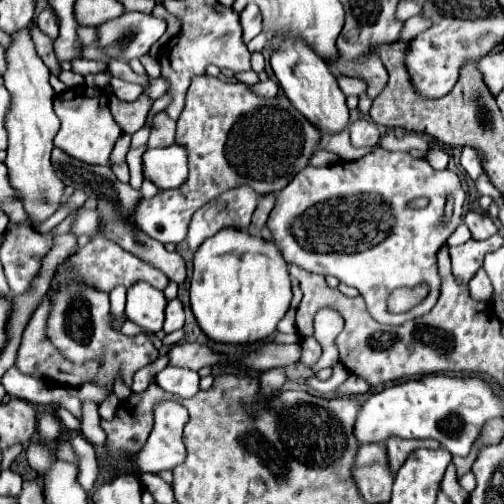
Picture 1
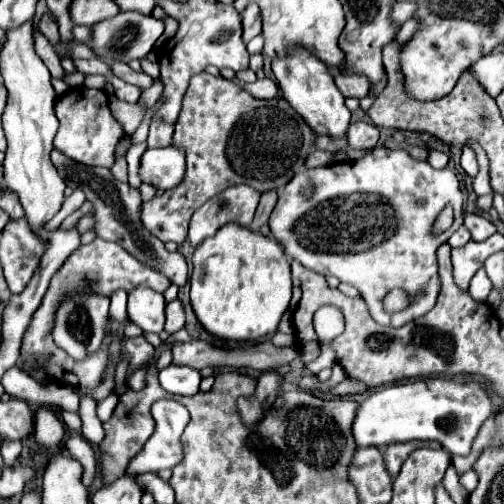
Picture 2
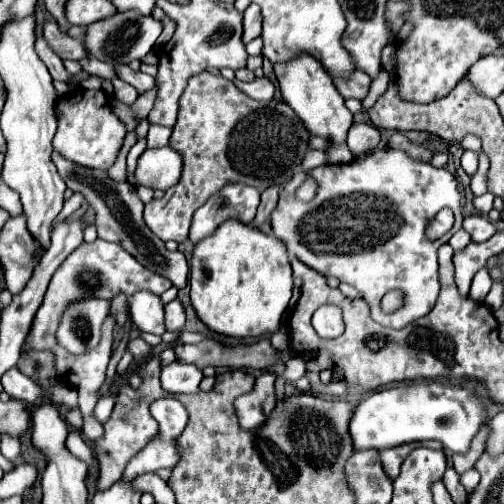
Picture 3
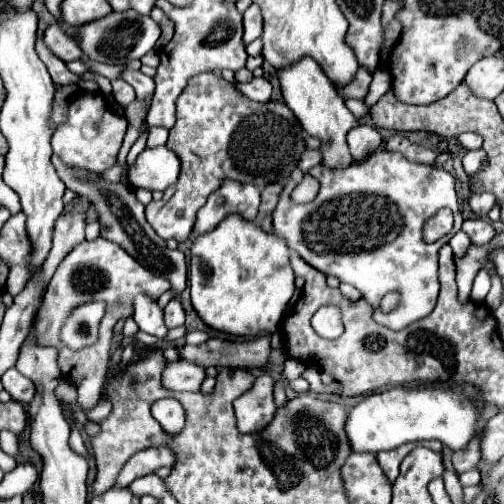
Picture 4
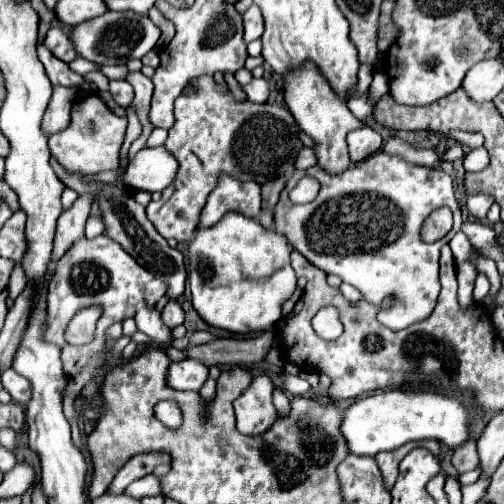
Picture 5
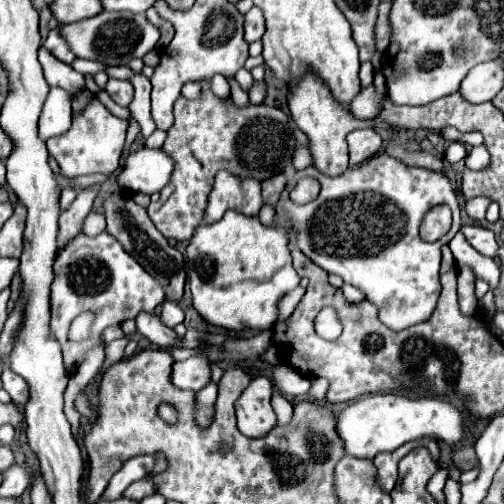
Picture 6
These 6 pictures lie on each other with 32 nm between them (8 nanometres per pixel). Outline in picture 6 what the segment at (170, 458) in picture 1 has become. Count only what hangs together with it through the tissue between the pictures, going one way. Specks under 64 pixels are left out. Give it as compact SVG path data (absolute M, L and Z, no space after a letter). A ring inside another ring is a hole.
M160 404L160 406L158 406L158 414L164 418L166 424L176 424L176 422L178 422L178 412L176 412L176 408L170 406L170 404ZM134 456L134 458L130 458L116 474L114 474L114 478L110 480L110 484L108 484L108 488L106 488L106 492L102 494L104 498L108 498L108 500L112 500L112 498L120 498L122 496L122 492L132 484L132 482L136 482L136 480L140 480L140 478L144 478L144 476L148 476L150 472L152 472L152 468L154 468L154 462L156 462L156 456Z

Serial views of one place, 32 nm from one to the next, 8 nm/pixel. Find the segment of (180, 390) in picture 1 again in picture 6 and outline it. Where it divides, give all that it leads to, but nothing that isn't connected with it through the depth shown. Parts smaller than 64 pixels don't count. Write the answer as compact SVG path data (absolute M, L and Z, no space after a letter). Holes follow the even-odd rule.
M192 356L184 362L174 362L170 380L176 388L198 392L210 382L210 362L202 356Z

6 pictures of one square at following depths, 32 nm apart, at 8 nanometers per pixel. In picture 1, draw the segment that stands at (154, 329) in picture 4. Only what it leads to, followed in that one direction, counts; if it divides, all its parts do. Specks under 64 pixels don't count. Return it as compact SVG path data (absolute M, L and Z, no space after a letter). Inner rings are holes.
M136 282L126 292L126 318L144 328L146 332L162 330L166 298L162 290L146 282Z

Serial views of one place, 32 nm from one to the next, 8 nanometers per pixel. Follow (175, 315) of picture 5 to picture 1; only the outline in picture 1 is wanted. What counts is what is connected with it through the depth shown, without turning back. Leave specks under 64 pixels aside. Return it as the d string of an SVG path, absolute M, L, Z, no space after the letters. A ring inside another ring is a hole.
M178 298L170 300L166 306L166 320L164 320L164 332L170 334L174 330L180 330L184 326L184 308Z

